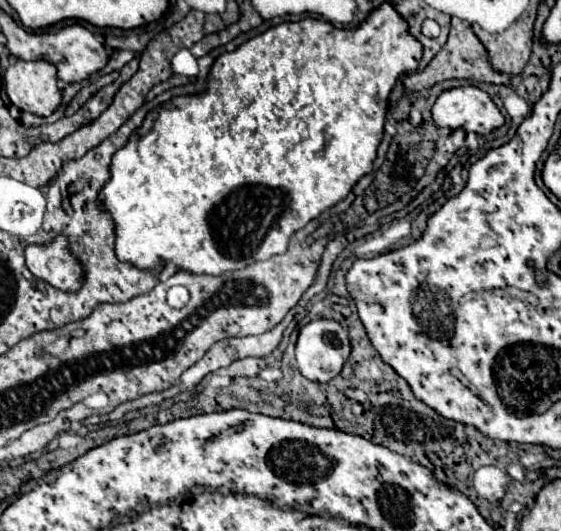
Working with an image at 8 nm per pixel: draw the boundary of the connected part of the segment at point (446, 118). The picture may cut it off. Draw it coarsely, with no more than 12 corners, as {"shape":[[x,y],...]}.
{"shape":[[475,85],[439,97],[437,127],[489,133],[505,119]]}

